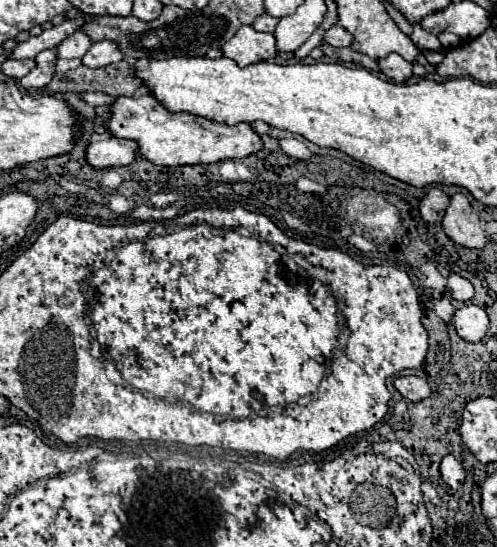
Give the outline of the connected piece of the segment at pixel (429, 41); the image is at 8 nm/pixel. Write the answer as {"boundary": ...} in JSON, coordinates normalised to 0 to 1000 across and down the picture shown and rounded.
{"boundary":[[[831,42],[827,75],[831,75],[847,93],[855,93],[855,90],[863,90],[863,93],[879,93],[879,90],[887,90],[887,79],[883,79],[879,64],[859,60],[859,57],[847,49],[847,42]]]}

